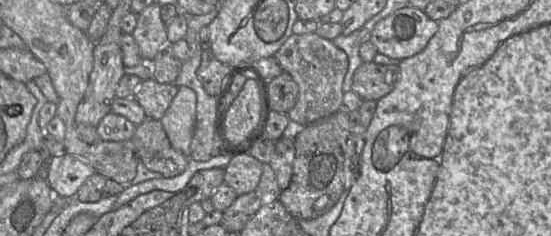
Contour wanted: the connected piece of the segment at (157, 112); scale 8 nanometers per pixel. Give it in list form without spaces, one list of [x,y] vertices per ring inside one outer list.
[[[147,78],[142,80],[133,98],[143,108],[147,118],[161,120],[177,92],[178,87],[175,83],[159,83],[154,78]]]

